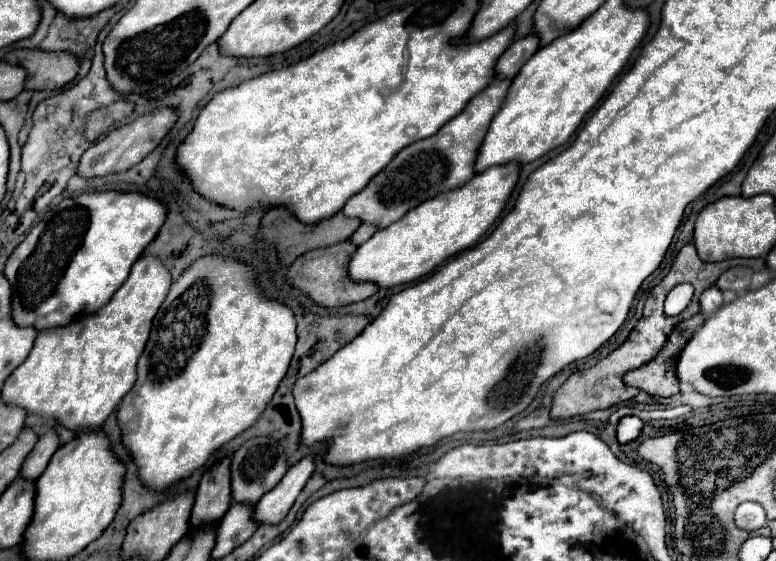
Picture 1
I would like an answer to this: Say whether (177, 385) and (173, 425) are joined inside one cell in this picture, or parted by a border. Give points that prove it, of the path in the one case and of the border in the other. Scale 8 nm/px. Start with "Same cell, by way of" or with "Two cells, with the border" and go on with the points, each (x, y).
Same cell, by way of (164, 420)

